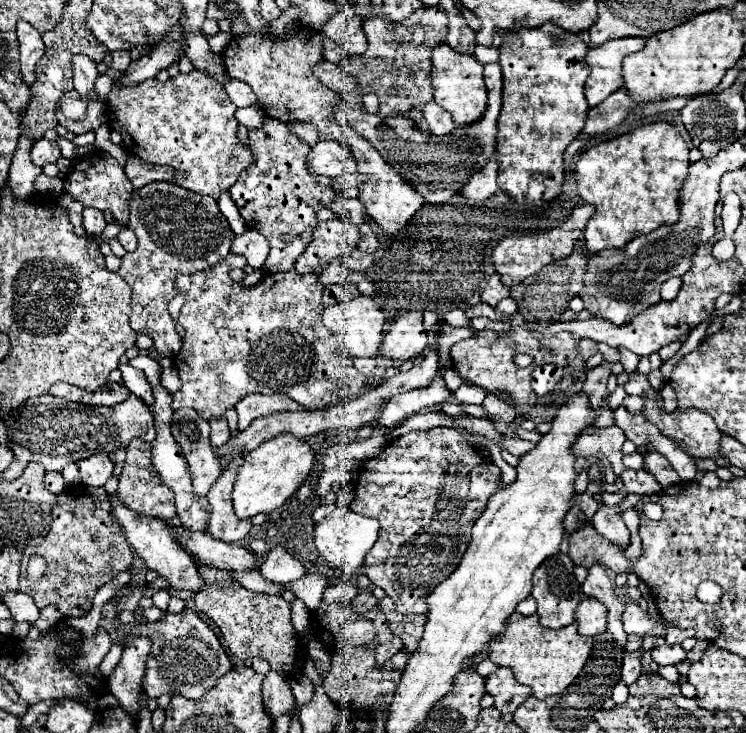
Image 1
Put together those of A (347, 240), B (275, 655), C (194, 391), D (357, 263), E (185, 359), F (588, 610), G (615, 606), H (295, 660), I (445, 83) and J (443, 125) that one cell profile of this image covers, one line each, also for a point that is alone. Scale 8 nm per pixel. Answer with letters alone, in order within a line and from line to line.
A
B H
C E
D
F
G
I
J

